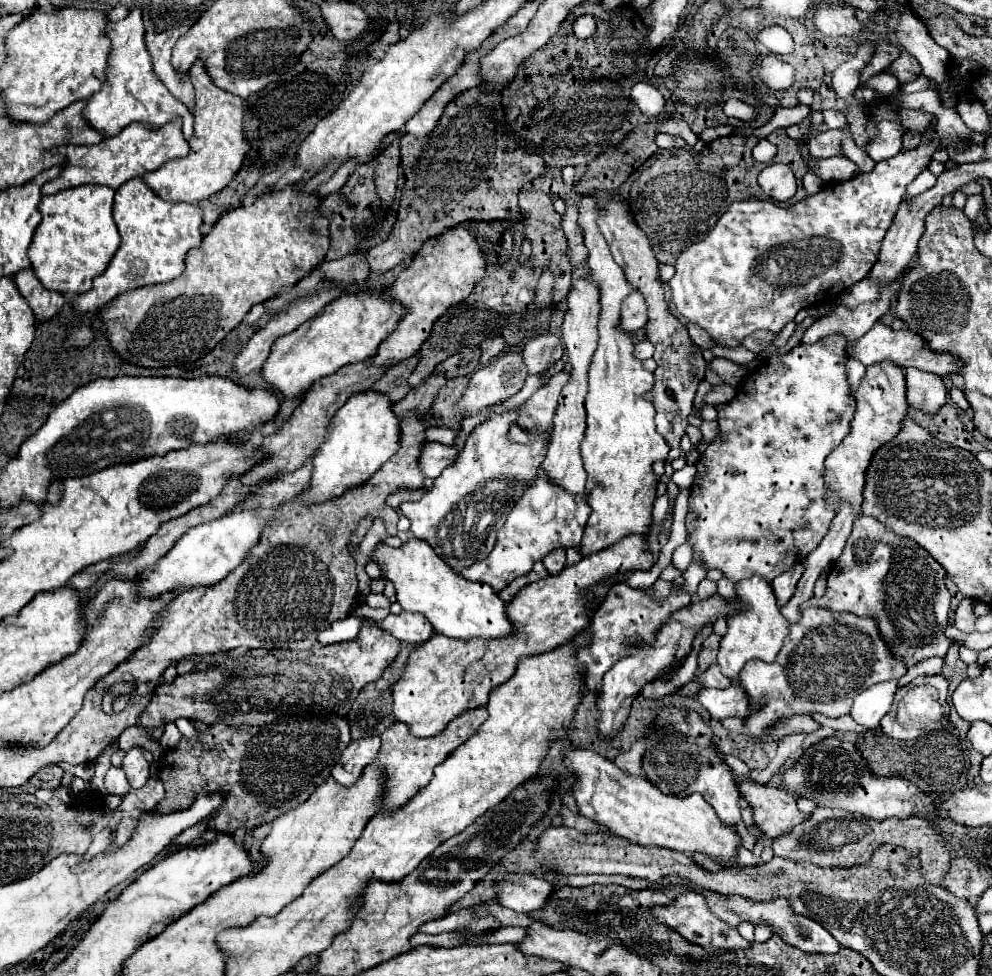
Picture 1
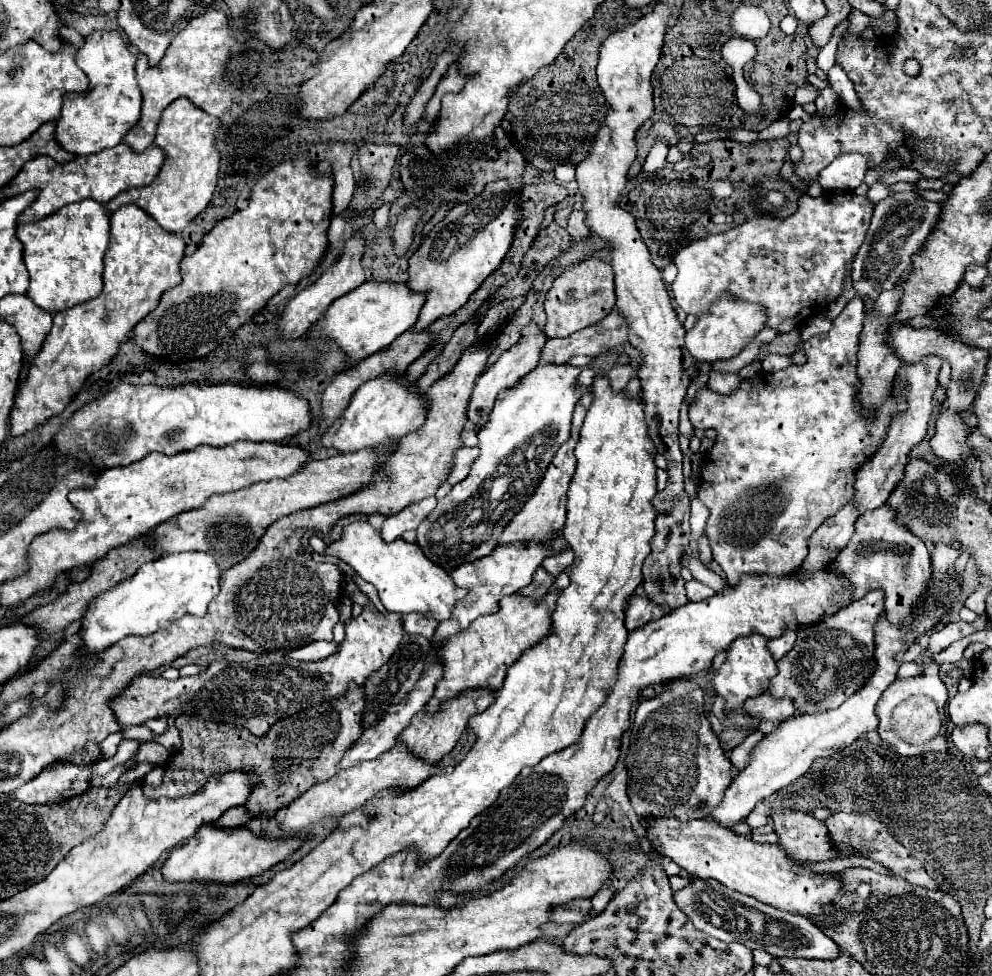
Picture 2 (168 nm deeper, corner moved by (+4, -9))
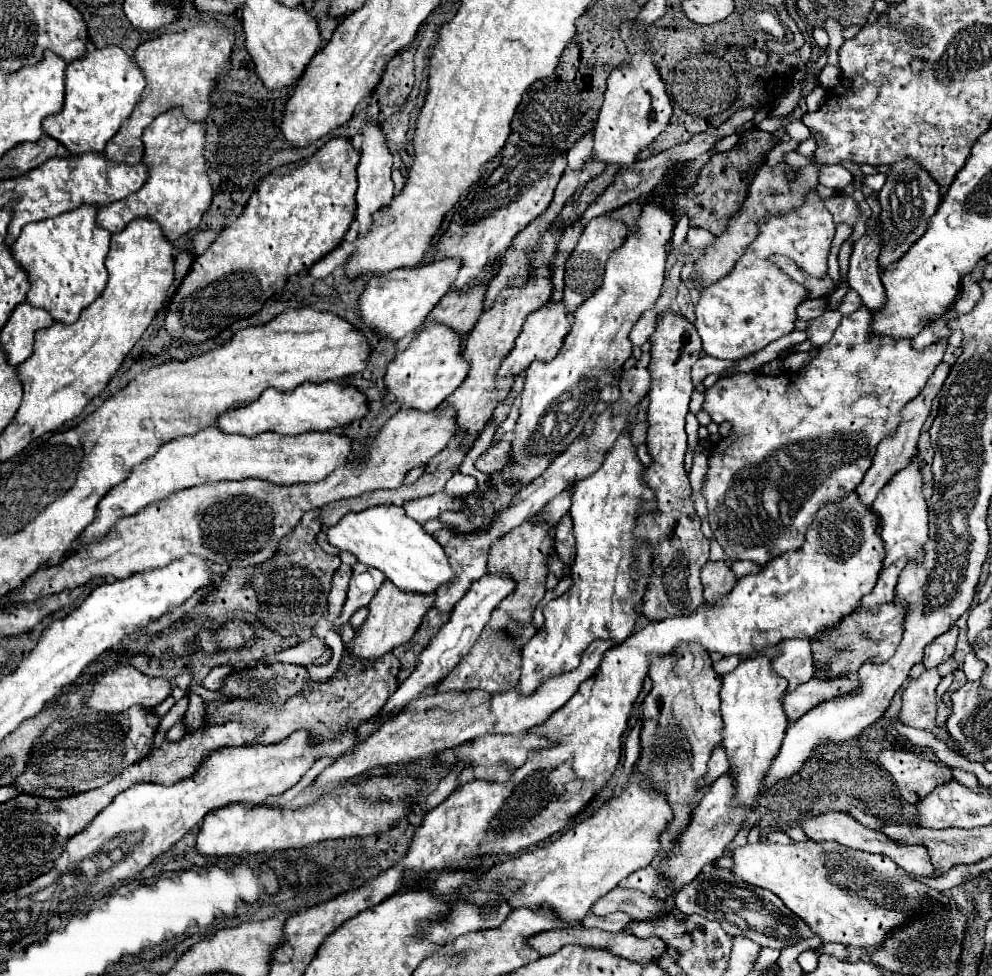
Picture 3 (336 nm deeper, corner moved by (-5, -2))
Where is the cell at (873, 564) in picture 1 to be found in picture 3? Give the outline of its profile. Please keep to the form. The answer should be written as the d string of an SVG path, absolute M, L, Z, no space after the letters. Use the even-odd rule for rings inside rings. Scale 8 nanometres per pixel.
M913 457L911 467L905 467L903 471L899 471L899 475L895 475L895 479L891 479L887 487L883 487L883 493L879 493L875 503L871 505L871 509L879 517L879 537L883 539L883 545L885 545L883 569L893 565L897 559L921 563L925 557L923 547L929 541L929 529L927 529L929 515L927 515L927 505L925 505L921 487L923 487L923 477L919 473L917 457Z

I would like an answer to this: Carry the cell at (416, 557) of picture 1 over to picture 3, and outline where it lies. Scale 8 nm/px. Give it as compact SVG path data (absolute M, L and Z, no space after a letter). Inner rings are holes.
M377 505L361 513L347 513L335 527L326 531L329 545L339 551L349 551L359 563L379 569L395 587L405 593L431 595L441 585L455 583L455 571L451 569L443 547L435 537L427 535L423 527L409 519L403 507L397 505Z

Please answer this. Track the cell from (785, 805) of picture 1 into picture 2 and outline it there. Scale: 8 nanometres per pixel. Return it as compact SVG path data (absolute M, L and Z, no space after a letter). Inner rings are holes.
M784 812L772 816L774 830L780 836L780 848L790 856L810 862L834 860L840 856L836 846L830 842L830 834L822 820L816 820L808 812Z

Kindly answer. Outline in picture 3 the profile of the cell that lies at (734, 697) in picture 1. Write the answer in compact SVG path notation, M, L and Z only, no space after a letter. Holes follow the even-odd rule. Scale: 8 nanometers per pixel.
M839 677L839 679L809 679L807 683L801 683L797 689L783 693L781 703L783 711L789 721L799 719L799 715L807 713L815 703L823 703L823 699L833 699L835 695L843 695L845 691L855 691L857 679L849 677Z

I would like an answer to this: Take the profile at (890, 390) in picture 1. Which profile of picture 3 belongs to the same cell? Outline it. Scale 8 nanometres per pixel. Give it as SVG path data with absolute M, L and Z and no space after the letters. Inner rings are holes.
M879 229L871 235L863 235L855 243L847 273L851 289L855 289L861 301L875 313L879 313L887 303L877 257L879 257Z

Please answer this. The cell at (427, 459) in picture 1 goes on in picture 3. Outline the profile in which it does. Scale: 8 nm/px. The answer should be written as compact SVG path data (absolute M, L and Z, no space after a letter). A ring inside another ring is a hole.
M507 435L499 445L491 445L477 461L475 461L475 469L483 471L483 473L491 473L491 471L499 471L499 467L503 467L503 463L507 463L507 451L511 449L511 437Z

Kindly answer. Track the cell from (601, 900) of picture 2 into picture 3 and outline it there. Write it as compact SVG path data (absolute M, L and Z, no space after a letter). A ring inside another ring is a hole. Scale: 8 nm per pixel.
M647 865L645 869L639 869L635 873L631 873L629 877L625 877L620 883L619 887L625 889L639 889L651 897L655 897L657 887L663 883L663 877L655 871L653 865Z

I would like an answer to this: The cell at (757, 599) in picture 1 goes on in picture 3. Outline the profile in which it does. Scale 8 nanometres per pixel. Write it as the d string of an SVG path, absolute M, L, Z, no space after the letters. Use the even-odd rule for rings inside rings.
M755 655L741 659L737 669L723 675L723 687L721 687L721 717L725 723L723 729L723 747L731 759L731 771L735 775L737 783L737 803L751 805L751 811L743 823L743 827L751 827L759 821L757 807L757 795L761 791L761 781L767 773L767 767L771 759L779 753L785 729L787 729L787 717L783 715L779 697L787 689L787 679L777 675L771 667L771 661L765 655Z

